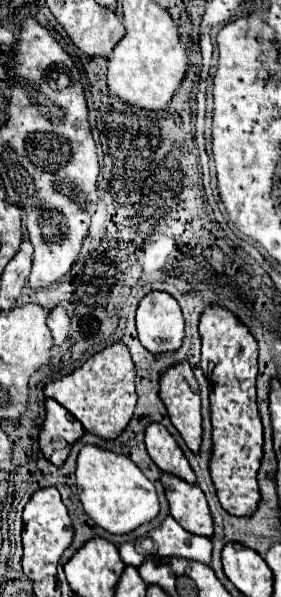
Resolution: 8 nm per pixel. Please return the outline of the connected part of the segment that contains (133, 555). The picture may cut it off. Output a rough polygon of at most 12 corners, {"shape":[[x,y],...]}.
{"shape":[[133,543],[121,545],[121,555],[125,565],[139,567],[145,555],[133,547]]}

